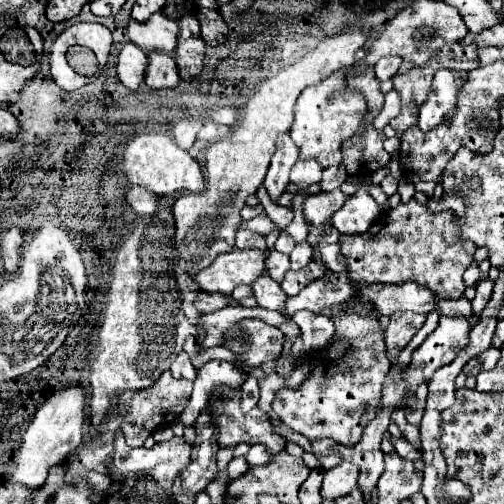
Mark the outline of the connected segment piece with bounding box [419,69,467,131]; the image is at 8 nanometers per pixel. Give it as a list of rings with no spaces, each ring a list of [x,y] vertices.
[[[439,69],[435,73],[429,99],[419,107],[419,129],[429,131],[445,121],[445,113],[455,107],[457,93],[465,81],[467,73]]]

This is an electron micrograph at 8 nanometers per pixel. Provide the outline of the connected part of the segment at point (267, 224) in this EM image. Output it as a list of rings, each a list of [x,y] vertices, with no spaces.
[[[261,214],[251,220],[248,221],[242,221],[239,229],[249,229],[252,231],[255,231],[263,236],[266,236],[271,231],[277,229],[279,232],[281,232],[281,229],[275,225],[268,217],[267,215]]]

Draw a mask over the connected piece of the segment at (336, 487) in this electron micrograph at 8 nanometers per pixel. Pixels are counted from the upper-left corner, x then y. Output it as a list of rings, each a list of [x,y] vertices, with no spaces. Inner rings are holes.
[[[347,461],[335,465],[333,469],[329,469],[325,473],[323,487],[321,487],[321,497],[329,499],[329,501],[335,501],[337,497],[343,497],[343,495],[351,493],[357,485],[357,477],[359,477],[359,471],[355,469],[355,465],[347,463]]]

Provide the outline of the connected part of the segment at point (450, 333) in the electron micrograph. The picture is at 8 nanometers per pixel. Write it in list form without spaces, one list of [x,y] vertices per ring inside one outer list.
[[[441,317],[439,327],[413,353],[413,365],[423,365],[423,375],[429,377],[443,365],[451,363],[455,355],[469,345],[471,323],[465,317]]]

